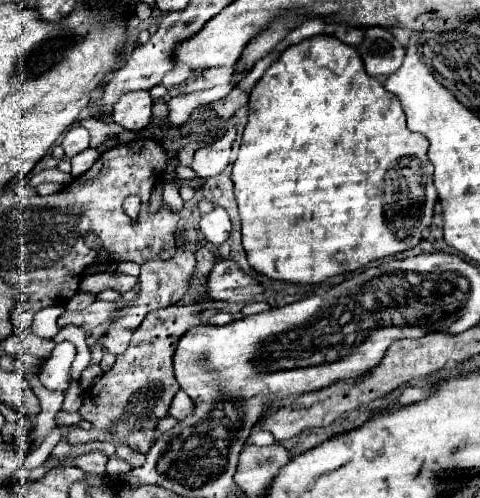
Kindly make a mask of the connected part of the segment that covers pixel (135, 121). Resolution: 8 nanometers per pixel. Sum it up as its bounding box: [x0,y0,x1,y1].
[112,90,152,130]

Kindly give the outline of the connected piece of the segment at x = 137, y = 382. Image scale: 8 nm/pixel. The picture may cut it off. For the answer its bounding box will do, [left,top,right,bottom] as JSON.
[68,304,200,454]

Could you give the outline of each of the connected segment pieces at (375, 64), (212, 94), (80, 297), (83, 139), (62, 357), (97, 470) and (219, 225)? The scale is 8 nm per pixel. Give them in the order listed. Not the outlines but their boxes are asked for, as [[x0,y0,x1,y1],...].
[[358,26,404,78],[165,82,232,127],[66,290,96,310],[62,126,90,158],[42,342,76,392],[72,452,108,474],[200,208,230,246]]

